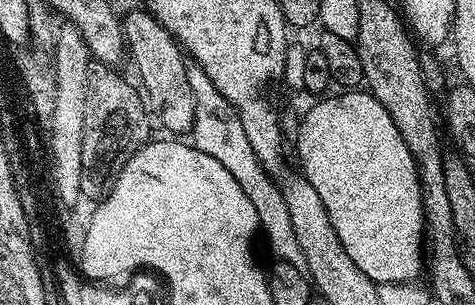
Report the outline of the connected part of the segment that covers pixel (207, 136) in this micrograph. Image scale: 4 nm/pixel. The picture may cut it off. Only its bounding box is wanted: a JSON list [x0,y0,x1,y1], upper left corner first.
[187,66,302,262]

